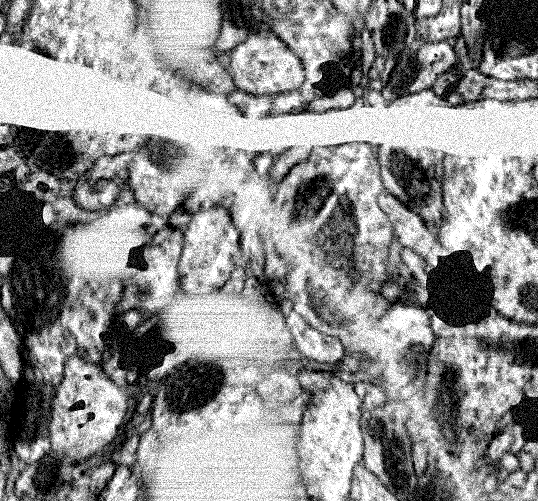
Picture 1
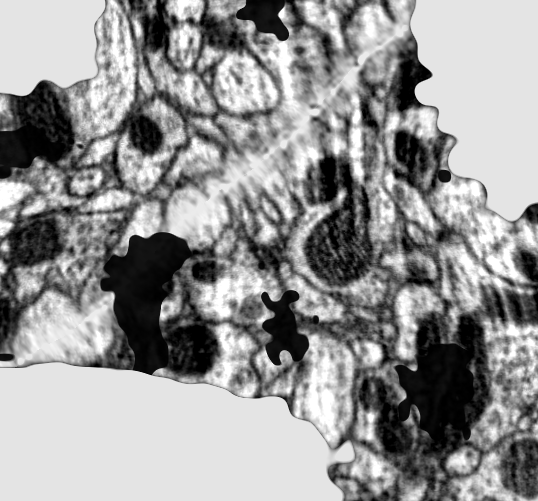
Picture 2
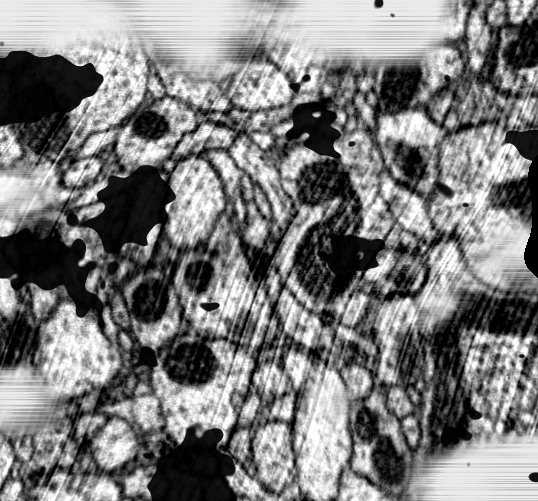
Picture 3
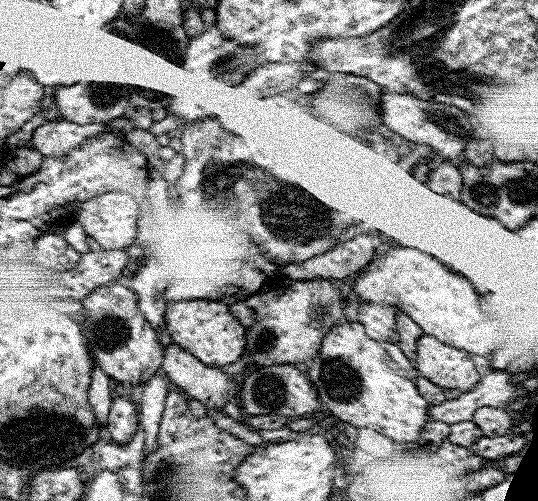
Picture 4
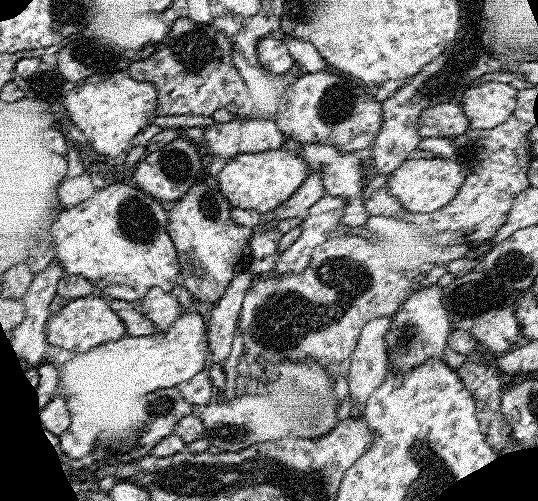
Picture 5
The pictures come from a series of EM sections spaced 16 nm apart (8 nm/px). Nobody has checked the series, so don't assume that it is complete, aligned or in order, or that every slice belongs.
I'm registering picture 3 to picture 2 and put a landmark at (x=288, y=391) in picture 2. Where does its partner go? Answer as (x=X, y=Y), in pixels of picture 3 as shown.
(x=289, y=415)

